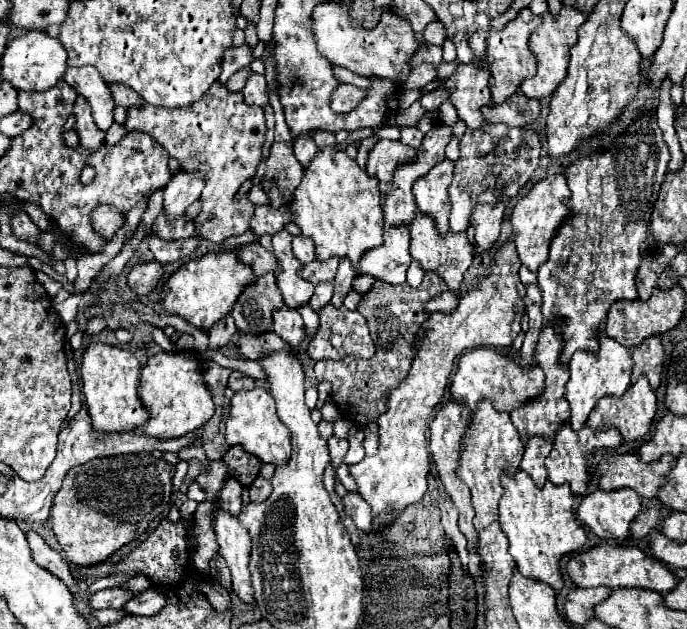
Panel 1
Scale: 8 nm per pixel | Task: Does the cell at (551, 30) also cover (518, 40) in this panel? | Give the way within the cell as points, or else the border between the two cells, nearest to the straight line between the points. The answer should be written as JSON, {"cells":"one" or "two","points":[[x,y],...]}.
{"cells":"two","points":[[519,92],[520,85],[537,73],[537,61],[530,49],[529,40],[532,33],[541,26],[542,18]]}

